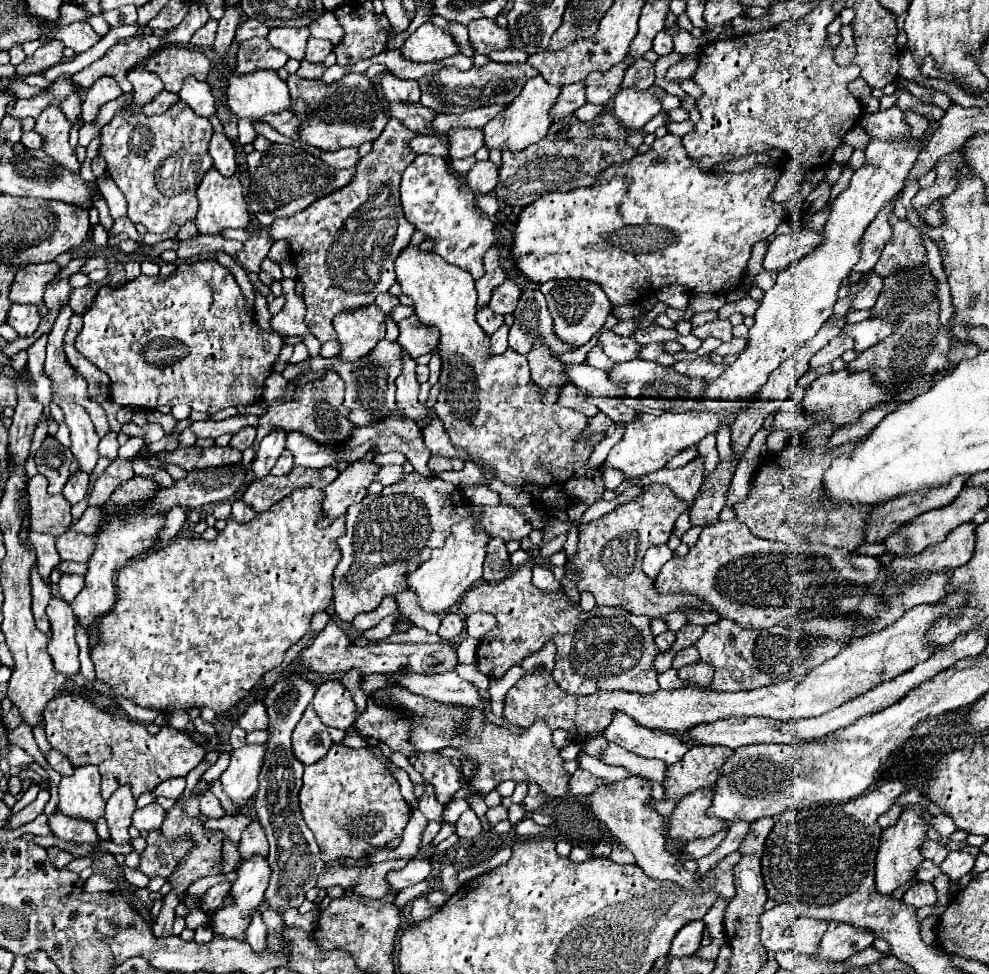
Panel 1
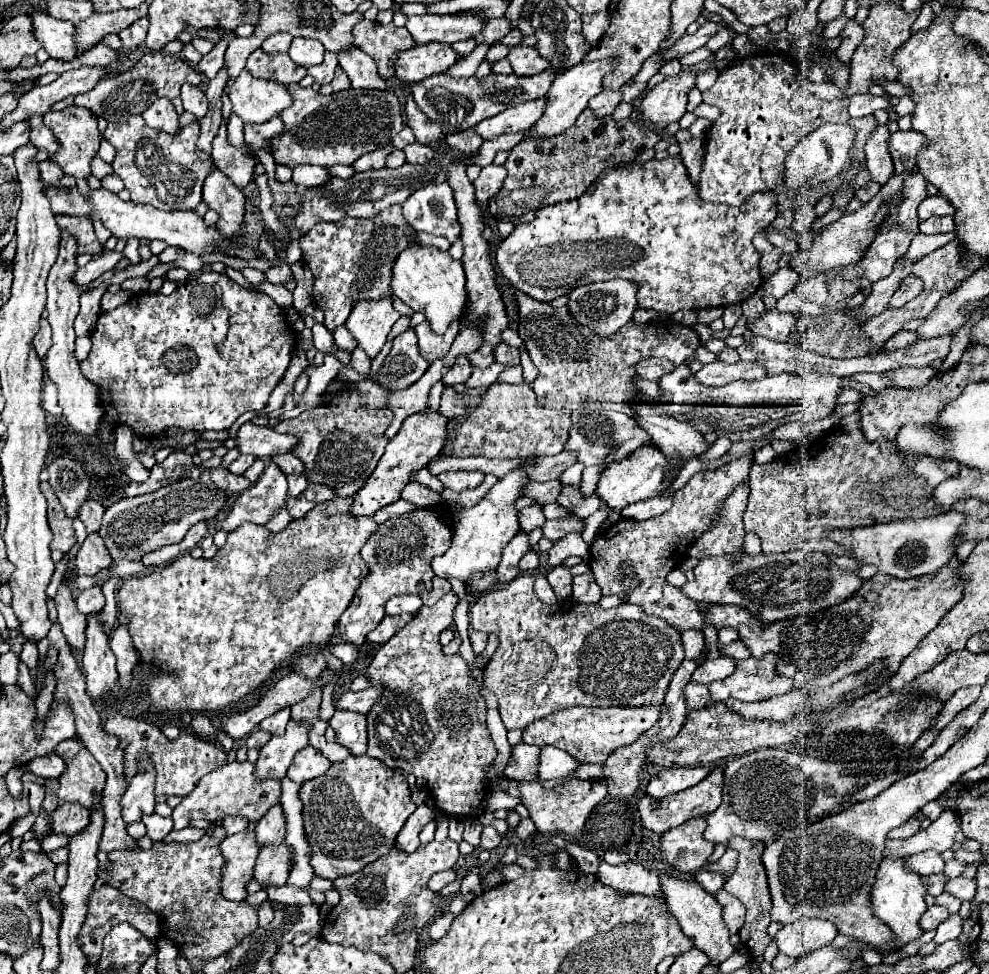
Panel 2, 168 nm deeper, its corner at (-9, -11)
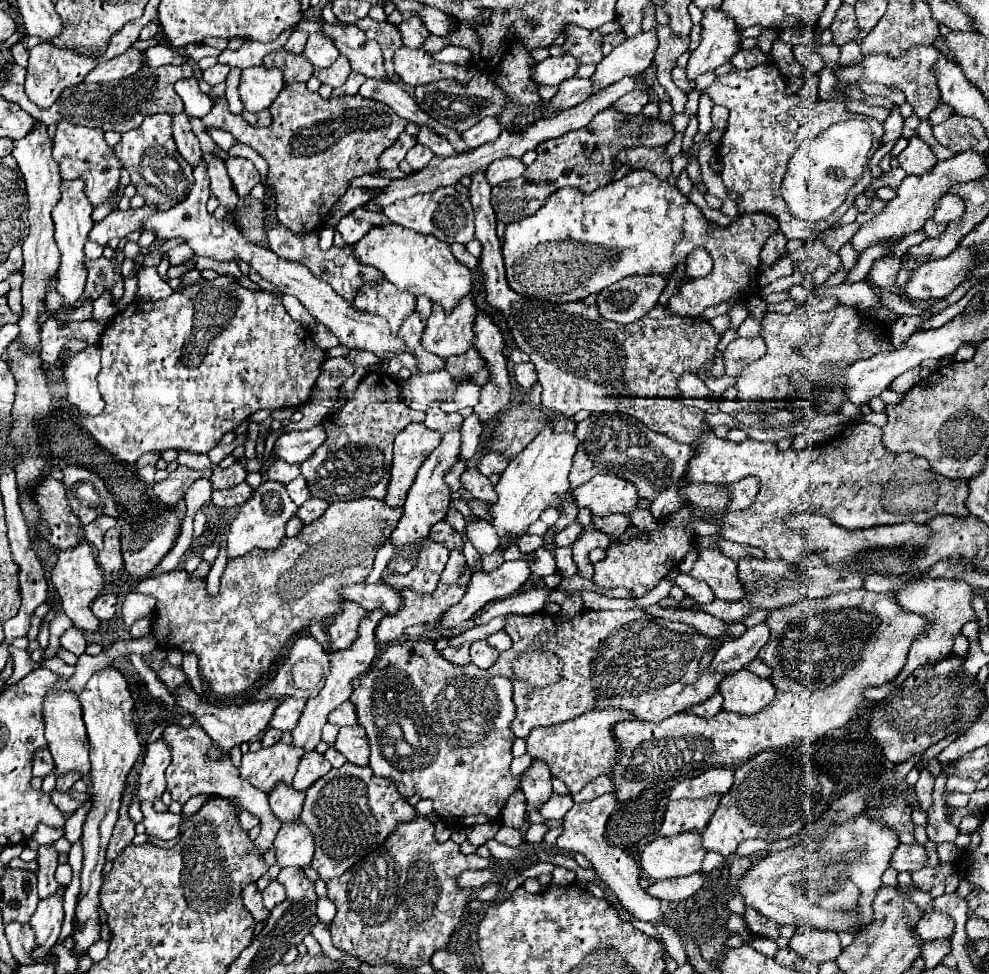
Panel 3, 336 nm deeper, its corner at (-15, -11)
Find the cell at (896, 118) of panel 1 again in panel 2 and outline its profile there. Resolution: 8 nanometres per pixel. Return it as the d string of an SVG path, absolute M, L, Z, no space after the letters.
M897 131L887 141L895 165L895 173L909 171L917 165L917 151L925 145L925 137L915 131Z

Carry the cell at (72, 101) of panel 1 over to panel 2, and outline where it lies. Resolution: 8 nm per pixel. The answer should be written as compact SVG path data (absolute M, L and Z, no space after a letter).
M69 105L61 111L47 111L43 115L45 119L45 125L53 129L55 137L59 139L61 143L61 149L59 153L53 157L53 161L71 177L75 179L87 179L91 175L91 169L89 169L89 163L91 163L91 157L97 153L99 149L99 139L101 139L101 133L97 129L97 119L93 117L93 113L89 113L89 109L85 107L79 107L79 105Z

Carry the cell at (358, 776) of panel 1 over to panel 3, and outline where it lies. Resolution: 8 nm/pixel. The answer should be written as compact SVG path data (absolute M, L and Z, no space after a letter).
M345 763L339 769L331 769L325 777L315 781L307 791L301 821L315 835L313 869L323 881L343 875L355 861L367 855L371 849L383 845L389 833L399 821L411 821L415 817L413 805L397 793L395 785L383 777L375 777L371 767L357 767Z

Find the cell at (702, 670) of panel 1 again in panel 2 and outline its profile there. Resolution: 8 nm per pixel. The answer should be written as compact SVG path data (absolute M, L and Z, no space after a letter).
M723 655L723 657L713 659L713 661L707 659L701 667L697 667L691 681L701 683L701 685L709 685L713 681L721 681L721 679L729 677L733 671L735 671L735 659Z

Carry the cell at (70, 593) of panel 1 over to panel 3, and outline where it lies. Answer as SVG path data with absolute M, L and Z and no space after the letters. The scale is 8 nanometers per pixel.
M107 593L107 595L97 597L91 609L93 609L93 613L95 613L97 619L109 621L109 619L115 615L115 595L109 595L109 593Z

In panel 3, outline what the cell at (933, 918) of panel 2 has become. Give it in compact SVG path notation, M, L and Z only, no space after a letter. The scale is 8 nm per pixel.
M925 913L919 923L917 923L917 933L923 941L933 941L933 939L947 939L953 935L953 921L945 913Z

